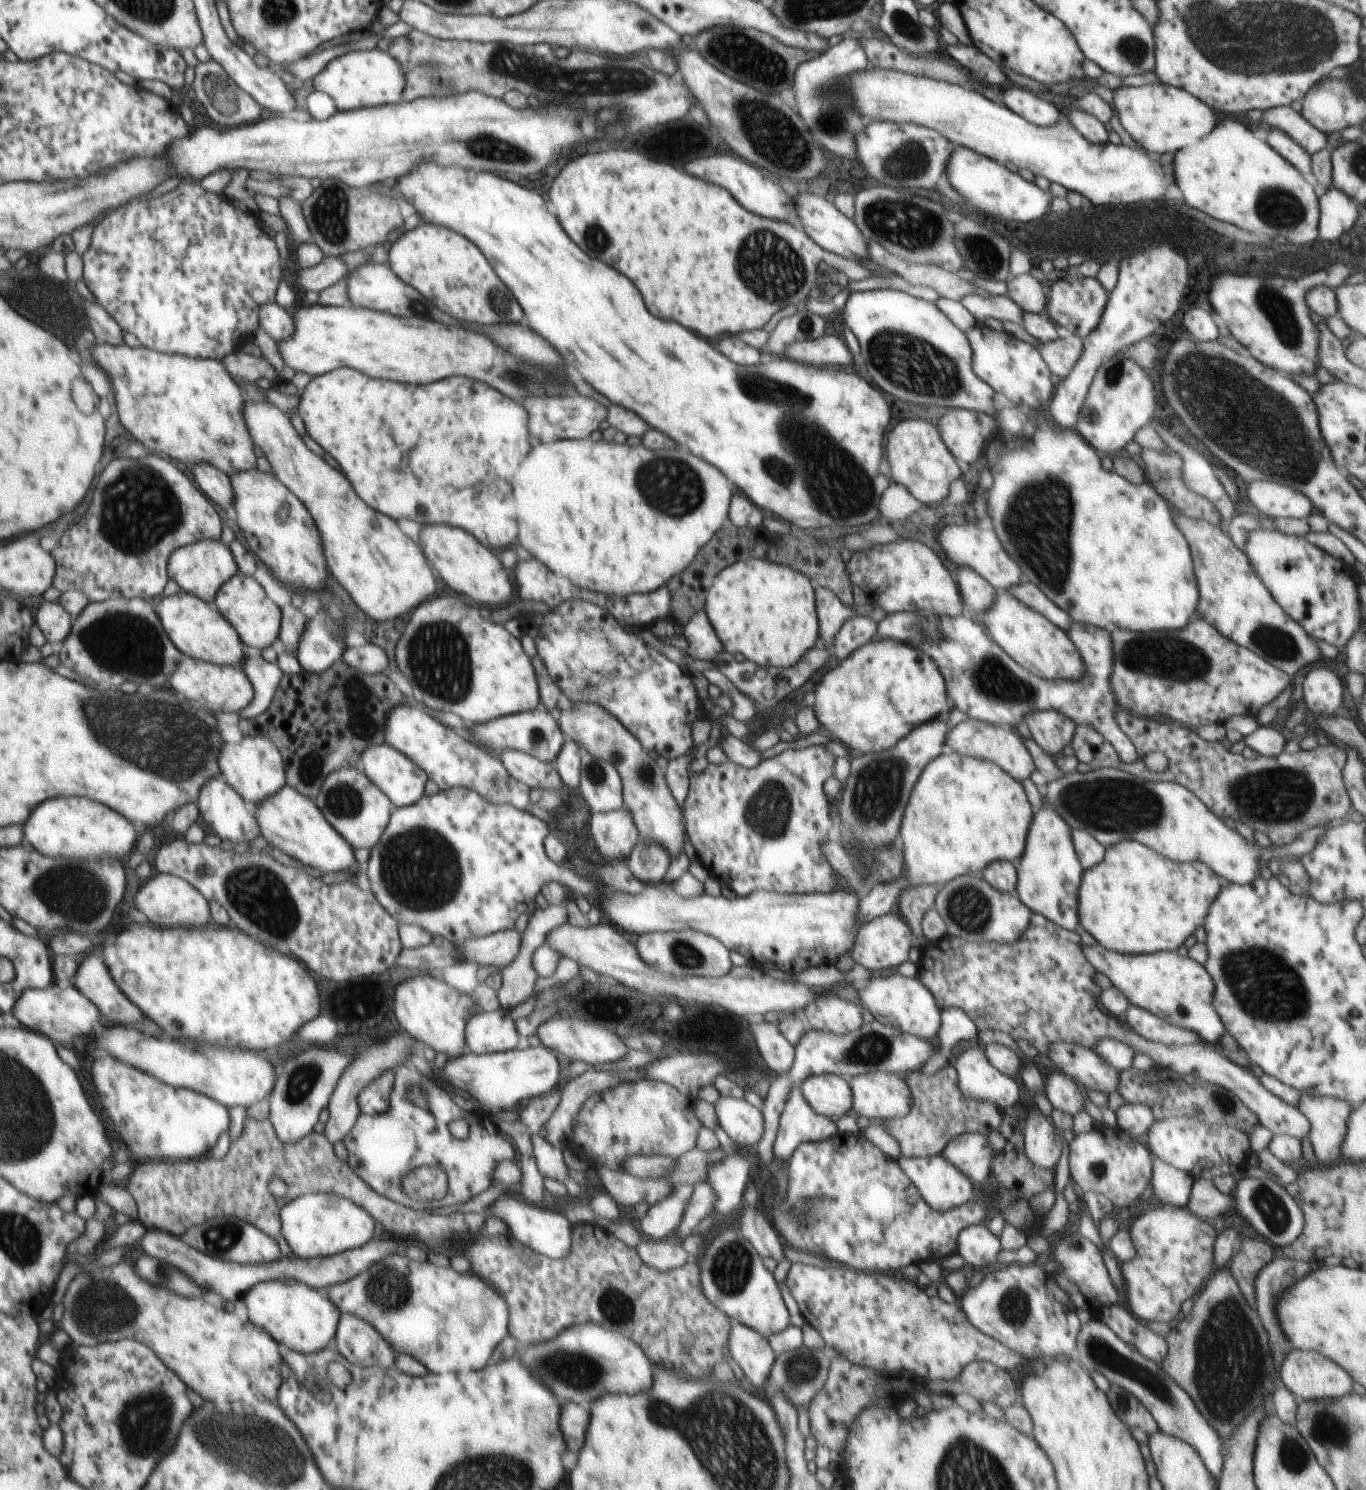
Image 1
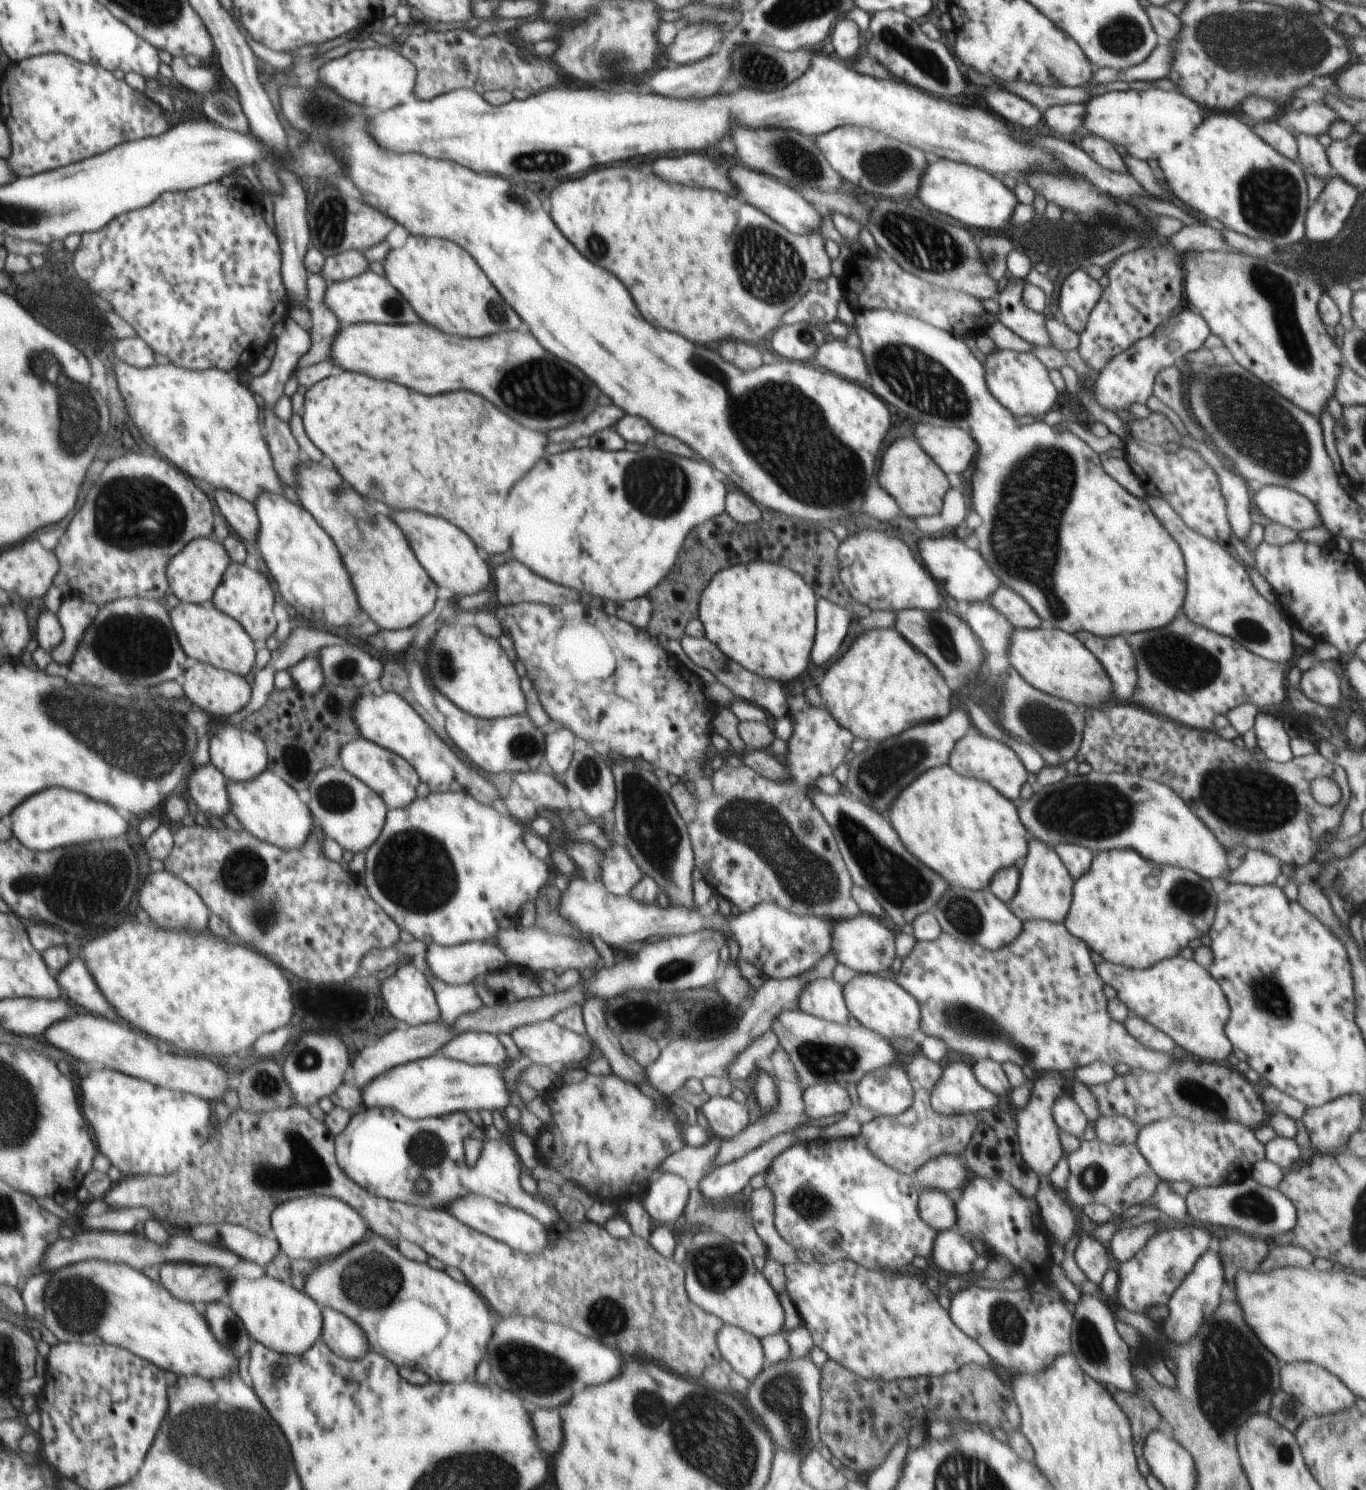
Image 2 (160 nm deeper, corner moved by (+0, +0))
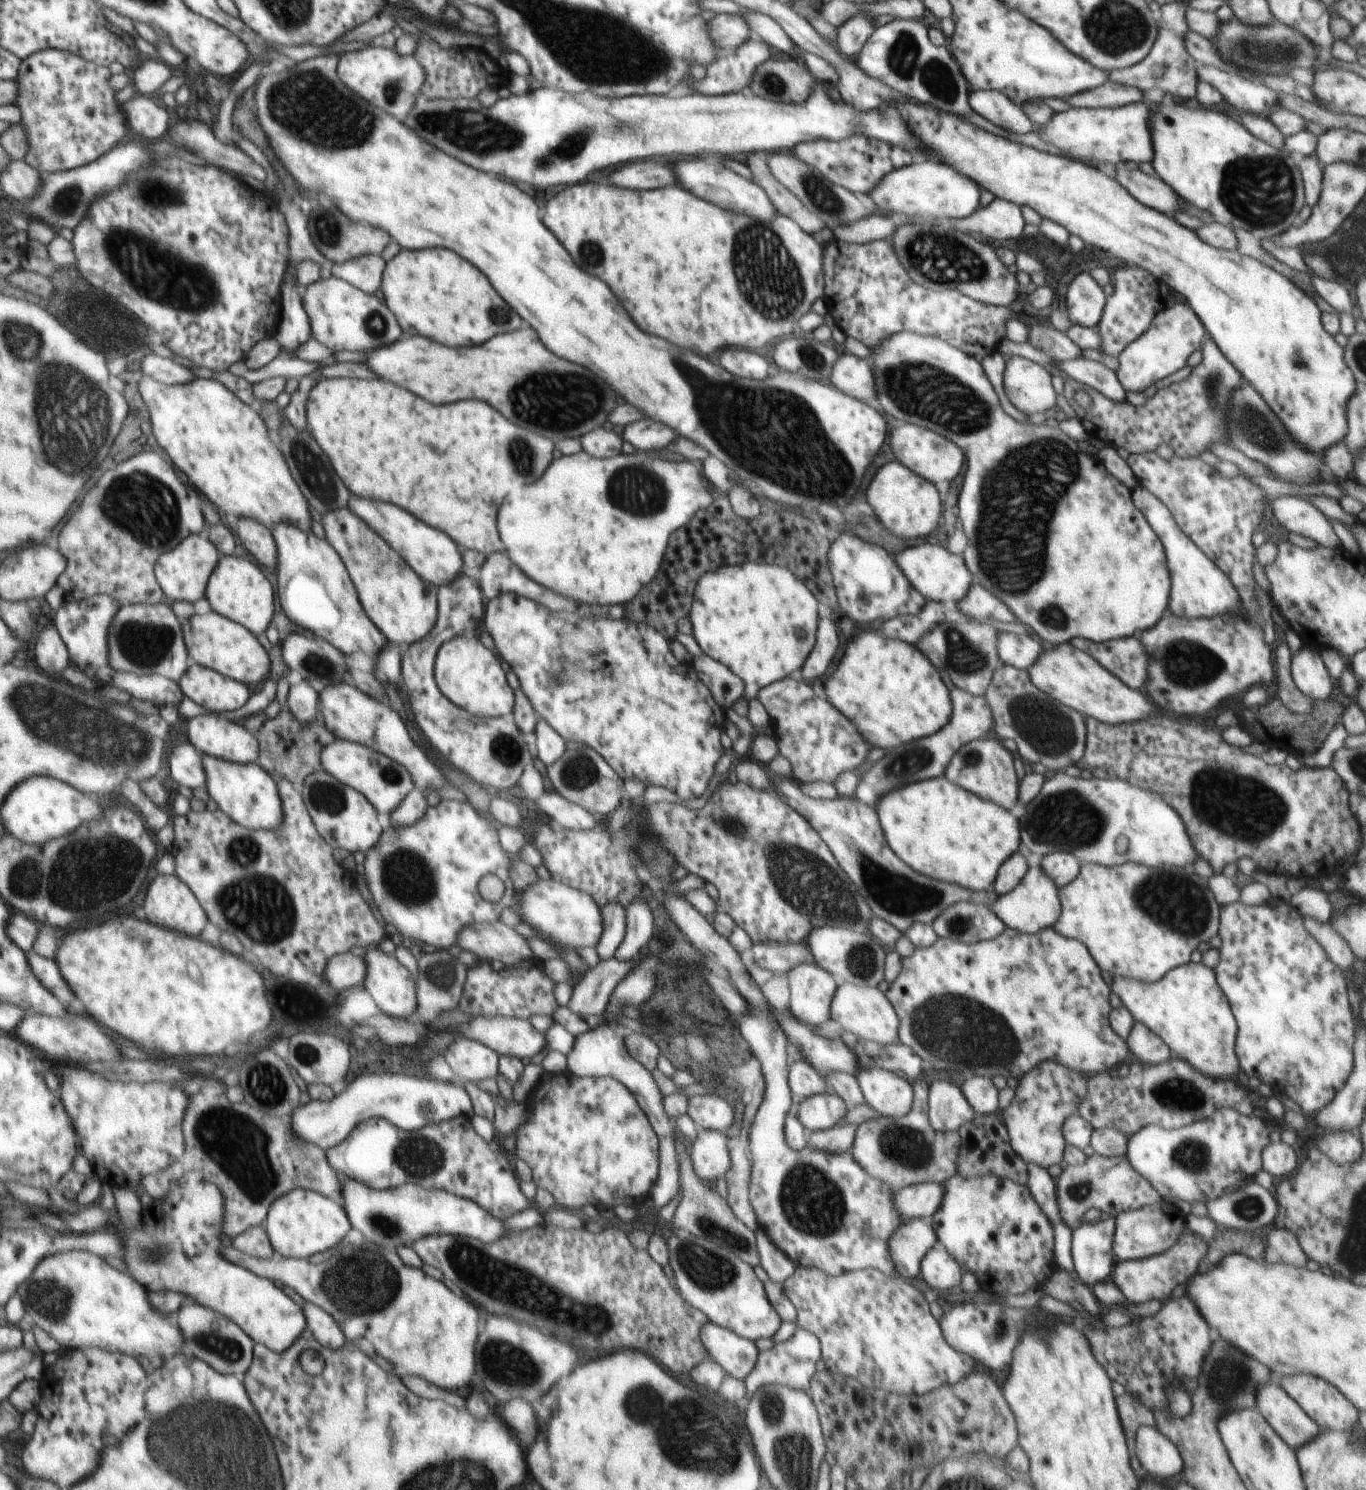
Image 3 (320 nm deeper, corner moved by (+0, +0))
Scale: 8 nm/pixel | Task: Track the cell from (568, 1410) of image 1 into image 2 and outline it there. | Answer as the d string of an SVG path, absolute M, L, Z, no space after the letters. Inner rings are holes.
M534 1410L530 1412L532 1418L532 1428L536 1430L536 1440L538 1446L552 1456L560 1442L562 1442L562 1430L560 1430L560 1416L556 1410Z

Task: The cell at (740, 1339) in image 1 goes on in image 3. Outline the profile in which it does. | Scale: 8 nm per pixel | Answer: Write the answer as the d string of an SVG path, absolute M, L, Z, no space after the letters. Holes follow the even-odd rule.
M708 1320L700 1329L700 1338L708 1356L714 1359L726 1375L745 1380L760 1354L755 1342L738 1336Z

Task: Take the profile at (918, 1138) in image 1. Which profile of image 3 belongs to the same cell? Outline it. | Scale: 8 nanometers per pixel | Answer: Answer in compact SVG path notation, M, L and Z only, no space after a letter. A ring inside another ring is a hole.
M922 1077L912 1083L912 1108L900 1118L882 1115L857 1127L852 1154L864 1173L886 1182L892 1192L913 1184L941 1184L957 1172L961 1138L957 1131L937 1131L930 1124L927 1108L929 1086Z

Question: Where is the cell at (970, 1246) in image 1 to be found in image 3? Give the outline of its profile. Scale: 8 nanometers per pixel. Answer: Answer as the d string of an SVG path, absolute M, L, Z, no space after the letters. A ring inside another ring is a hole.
M937 1241L921 1260L920 1274L930 1288L949 1294L951 1288L960 1284L964 1271L945 1246Z

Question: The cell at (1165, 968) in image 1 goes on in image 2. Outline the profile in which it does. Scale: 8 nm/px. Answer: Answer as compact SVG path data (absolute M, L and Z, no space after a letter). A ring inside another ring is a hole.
M1177 955L1139 970L1103 960L1096 966L1096 972L1104 984L1114 988L1118 1000L1126 1004L1131 1015L1144 1018L1168 1034L1186 1054L1197 1061L1227 1062L1233 1051L1224 1032L1230 1006L1218 982L1198 962Z

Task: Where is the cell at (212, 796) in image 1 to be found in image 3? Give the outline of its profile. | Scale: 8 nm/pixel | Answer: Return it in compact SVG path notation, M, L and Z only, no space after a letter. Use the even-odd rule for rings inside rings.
M190 741L181 743L174 745L167 758L172 780L176 784L191 789L204 786L206 775L201 761L202 754L194 748Z

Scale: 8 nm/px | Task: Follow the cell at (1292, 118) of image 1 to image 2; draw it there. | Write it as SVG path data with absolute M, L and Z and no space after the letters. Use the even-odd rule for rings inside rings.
M1294 135L1297 140L1297 153L1300 164L1304 166L1306 174L1316 176L1316 178L1330 178L1332 168L1329 165L1326 149L1320 141L1313 136Z

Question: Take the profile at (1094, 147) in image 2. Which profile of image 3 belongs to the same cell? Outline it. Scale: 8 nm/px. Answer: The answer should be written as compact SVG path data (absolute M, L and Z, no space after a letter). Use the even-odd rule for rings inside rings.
M1122 165L1116 166L1117 182L1144 206L1154 208L1158 212L1176 214L1182 211L1184 200L1170 187L1154 176L1148 176L1138 170L1128 170Z

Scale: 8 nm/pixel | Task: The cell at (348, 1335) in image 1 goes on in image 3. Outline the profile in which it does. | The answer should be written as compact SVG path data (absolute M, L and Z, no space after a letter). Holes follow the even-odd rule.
M308 1302L304 1304L306 1326L312 1336L329 1350L342 1348L347 1340L335 1318L315 1304Z

